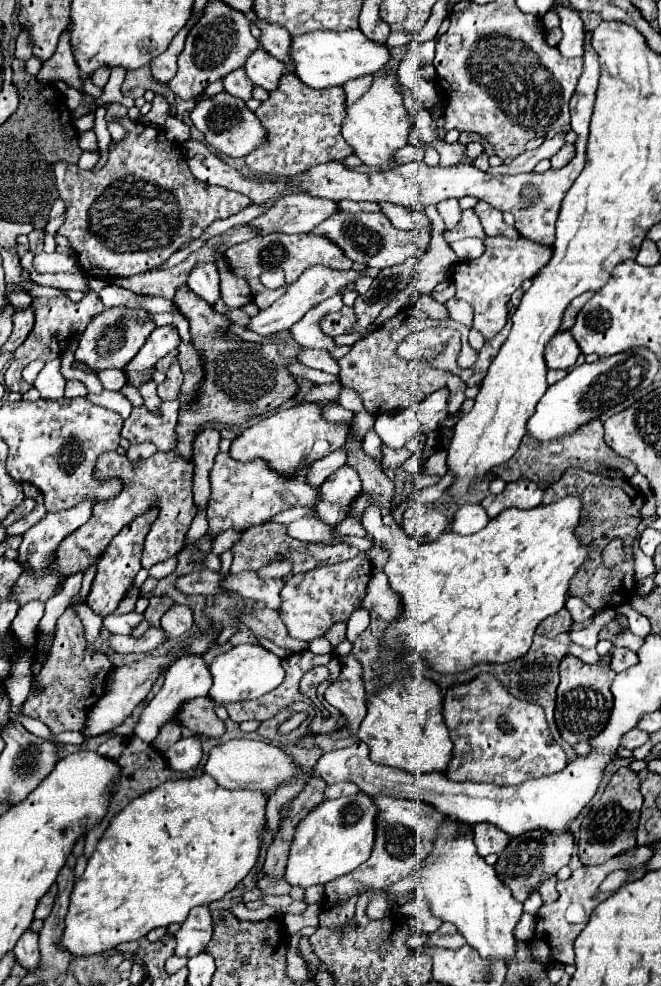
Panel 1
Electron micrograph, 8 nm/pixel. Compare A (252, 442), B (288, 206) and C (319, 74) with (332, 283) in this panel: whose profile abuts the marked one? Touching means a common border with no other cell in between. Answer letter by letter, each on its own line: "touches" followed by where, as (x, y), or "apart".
A: apart
B: apart
C: apart

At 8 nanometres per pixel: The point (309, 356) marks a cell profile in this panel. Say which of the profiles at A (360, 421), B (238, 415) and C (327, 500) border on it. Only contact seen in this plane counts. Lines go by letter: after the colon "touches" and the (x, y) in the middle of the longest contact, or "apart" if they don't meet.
A: apart
B: touches (298, 354)
C: apart

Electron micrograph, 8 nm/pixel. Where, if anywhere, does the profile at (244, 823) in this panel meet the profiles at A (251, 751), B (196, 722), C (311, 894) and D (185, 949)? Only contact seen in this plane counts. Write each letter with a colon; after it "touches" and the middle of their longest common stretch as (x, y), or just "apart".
A: touches (233, 789)
B: apart
C: apart
D: touches (191, 909)

